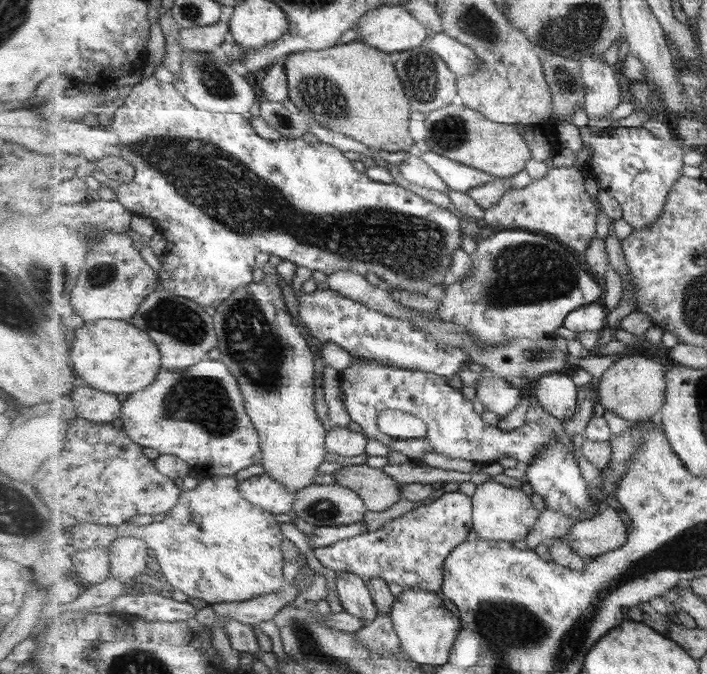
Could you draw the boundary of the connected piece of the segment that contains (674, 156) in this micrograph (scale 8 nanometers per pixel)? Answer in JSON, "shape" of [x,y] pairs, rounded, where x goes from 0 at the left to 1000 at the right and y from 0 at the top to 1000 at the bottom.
{"shape":[[[830,185],[822,190],[822,205],[825,214],[835,226],[833,239],[829,245],[835,249],[836,263],[842,266],[847,276],[859,282],[877,303],[881,312],[881,323],[891,329],[898,340],[917,340],[926,334],[941,318],[941,306],[946,300],[946,288],[952,285],[950,276],[966,263],[966,228],[969,223],[959,211],[938,208],[924,199],[924,193],[908,190],[885,190],[873,187],[860,188],[844,194],[835,193]]]}

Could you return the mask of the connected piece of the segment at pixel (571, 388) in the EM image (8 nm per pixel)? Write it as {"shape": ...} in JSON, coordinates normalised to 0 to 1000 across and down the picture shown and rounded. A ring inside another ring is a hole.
{"shape":[[[803,550],[772,555],[752,568],[767,605],[795,628],[813,619],[819,574]]]}

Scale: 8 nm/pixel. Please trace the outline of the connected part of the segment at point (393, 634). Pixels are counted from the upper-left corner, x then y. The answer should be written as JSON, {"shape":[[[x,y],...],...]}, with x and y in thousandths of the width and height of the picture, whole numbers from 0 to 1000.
{"shape":[[[536,909],[530,921],[516,929],[513,935],[505,935],[502,941],[505,941],[508,954],[522,960],[533,972],[556,975],[559,969],[569,964],[556,918],[553,918],[553,909],[547,909],[547,912]]]}

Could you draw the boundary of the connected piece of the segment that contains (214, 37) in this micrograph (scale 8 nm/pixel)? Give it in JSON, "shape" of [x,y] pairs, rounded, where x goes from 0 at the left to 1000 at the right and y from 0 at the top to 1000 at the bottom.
{"shape":[[[310,31],[296,39],[260,42],[252,55],[260,74],[301,79],[307,68],[315,68],[331,53],[325,46],[325,36]]]}

